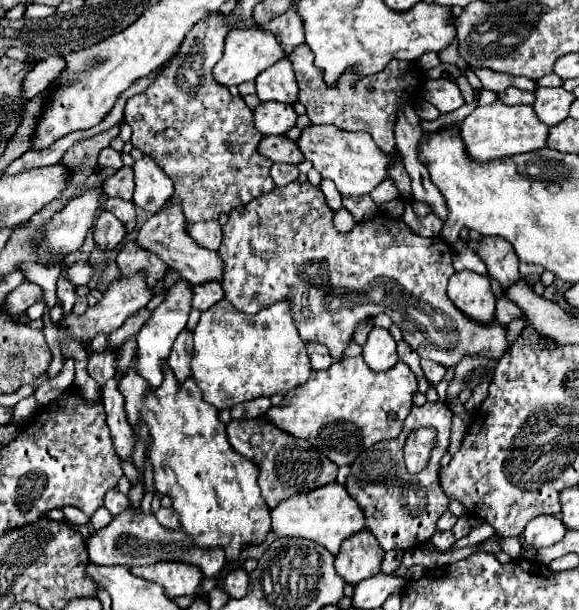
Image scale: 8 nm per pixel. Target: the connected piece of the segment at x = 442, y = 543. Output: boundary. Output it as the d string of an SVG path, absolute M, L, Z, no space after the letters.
M435 532L433 536L431 536L431 544L437 548L437 550L449 550L451 546L453 546L453 542L455 542L455 536L453 536L453 532Z

